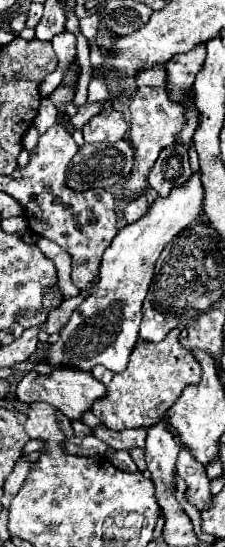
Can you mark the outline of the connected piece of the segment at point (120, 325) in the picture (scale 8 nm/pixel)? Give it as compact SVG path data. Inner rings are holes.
M194 173L184 187L172 189L166 199L158 197L142 219L118 231L112 245L104 251L98 281L92 285L90 295L78 309L74 309L64 329L60 329L60 339L48 347L40 361L36 361L32 369L34 373L46 375L56 367L92 371L96 365L104 365L114 373L126 369L128 357L138 341L142 301L154 275L154 263L162 249L180 231L184 231L186 225L198 219L202 213L202 195L204 189L200 183L200 173Z

